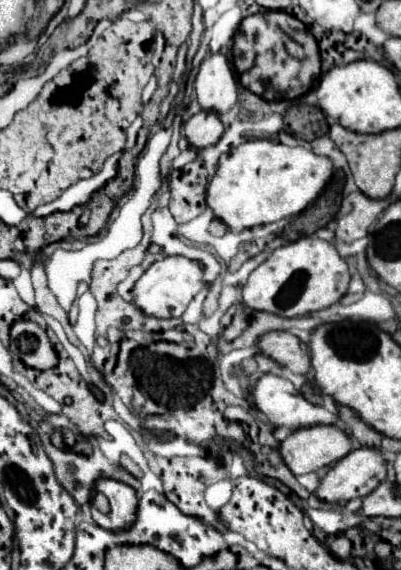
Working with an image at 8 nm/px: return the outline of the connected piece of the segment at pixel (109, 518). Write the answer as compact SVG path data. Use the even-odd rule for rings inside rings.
M100 477L94 483L94 489L104 493L110 501L110 513L102 513L98 511L94 505L90 505L92 511L92 519L104 527L104 529L124 529L130 527L136 519L136 505L138 505L138 497L136 491L126 485L120 483L116 479L108 479L108 477Z

